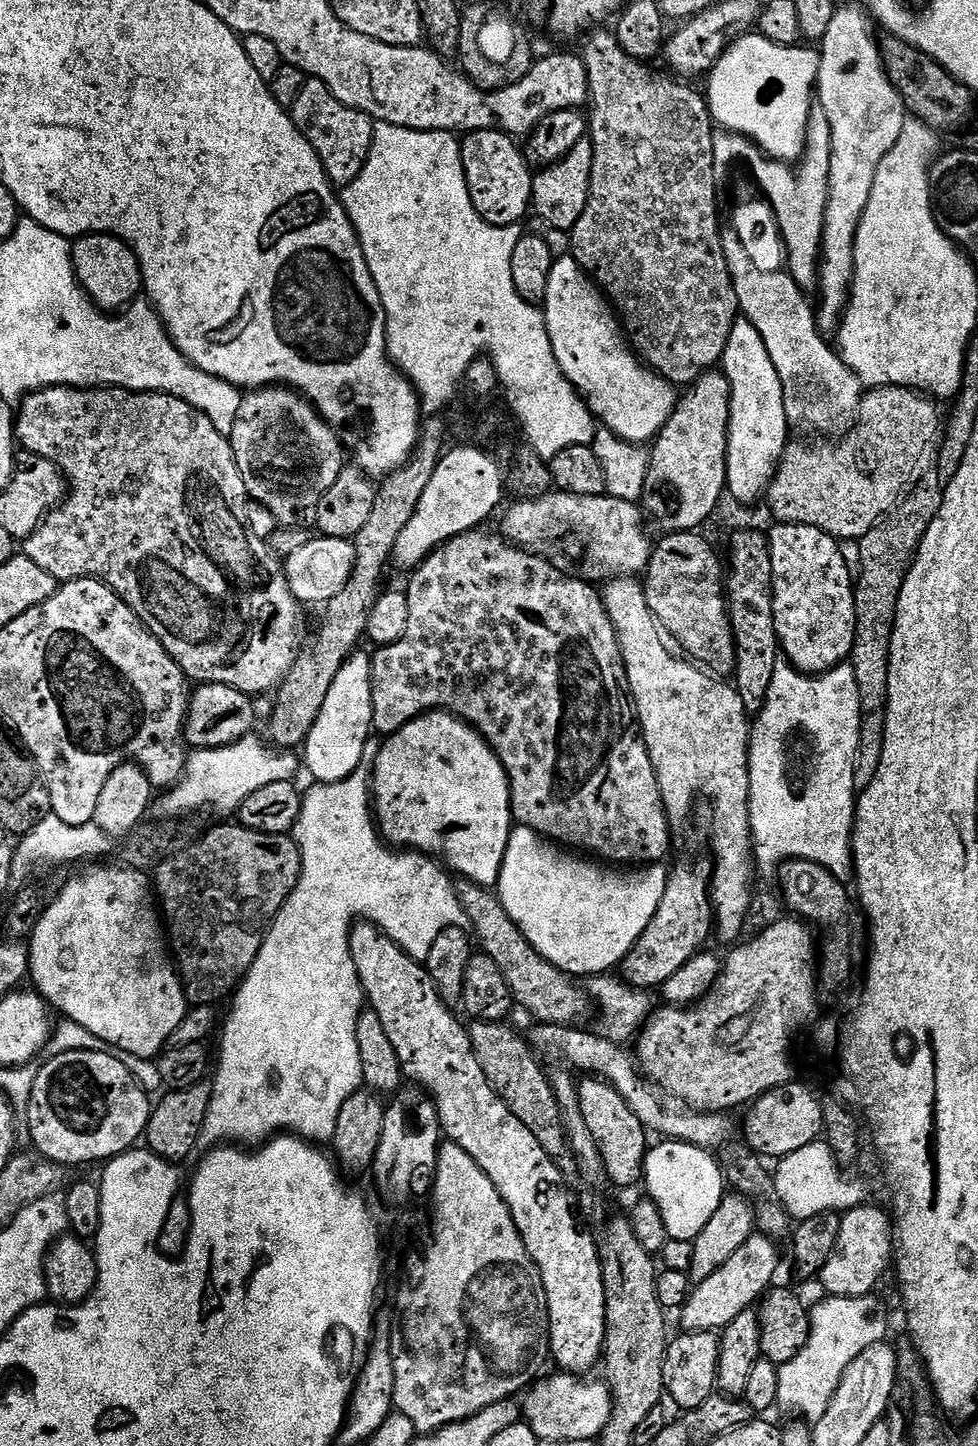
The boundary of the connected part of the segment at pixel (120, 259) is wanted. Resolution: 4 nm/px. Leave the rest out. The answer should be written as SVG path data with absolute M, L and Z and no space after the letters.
M85 234L72 244L72 265L76 271L76 277L80 279L80 285L87 290L92 301L101 310L123 310L141 295L144 276L140 273L140 263L132 247L119 240L116 236L107 234Z

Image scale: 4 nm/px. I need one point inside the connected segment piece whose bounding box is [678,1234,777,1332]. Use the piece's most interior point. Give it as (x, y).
(713, 1303)

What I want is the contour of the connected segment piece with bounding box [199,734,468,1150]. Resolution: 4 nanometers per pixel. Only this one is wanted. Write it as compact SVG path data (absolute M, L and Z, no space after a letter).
M379 735L369 736L364 747L362 762L358 766L358 770L354 770L354 774L350 774L350 778L339 780L333 784L313 783L312 789L303 793L302 810L298 814L298 822L292 827L290 833L292 839L300 847L300 877L294 890L272 920L272 925L264 933L262 950L258 950L258 958L254 958L254 966L250 966L250 970L240 982L240 987L231 997L232 1009L228 1012L228 1021L224 1024L224 1037L220 1040L220 1065L216 1068L216 1080L211 1081L212 1097L210 1106L206 1110L206 1122L202 1126L200 1135L199 1147L201 1149L211 1150L217 1146L263 1146L281 1134L295 1134L301 1140L309 1142L331 1141L334 1126L338 1126L338 1113L342 1110L342 1102L346 1102L346 1098L350 1098L350 1094L361 1091L364 1084L362 1058L358 1058L356 1031L358 1030L358 1018L366 1008L366 997L348 945L348 934L353 923L361 920L377 924L385 934L392 937L392 941L398 947L405 950L416 950L412 948L427 950L430 946L434 946L434 942L438 939L438 934L442 934L442 930L464 928L468 924L468 915L466 910L462 910L462 902L456 893L453 877L439 863L436 865L432 861L435 859L431 855L415 850L393 850L385 843L378 831L378 825L374 819L374 801L370 785L372 767L376 765L381 743Z

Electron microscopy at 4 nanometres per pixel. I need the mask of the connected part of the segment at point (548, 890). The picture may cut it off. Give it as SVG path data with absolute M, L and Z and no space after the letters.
M516 826L508 839L498 885L502 906L506 906L506 914L510 914L518 930L522 930L526 942L530 942L546 962L558 966L573 978L611 973L624 961L642 930L650 926L650 918L654 918L654 910L658 910L658 902L662 902L662 894L666 894L669 874L663 863L621 870L583 858L588 859L557 846L534 830Z

